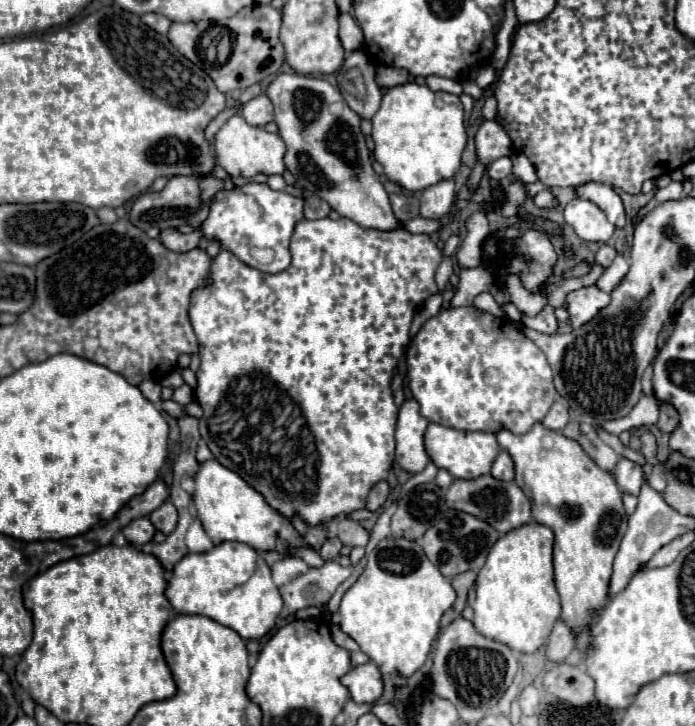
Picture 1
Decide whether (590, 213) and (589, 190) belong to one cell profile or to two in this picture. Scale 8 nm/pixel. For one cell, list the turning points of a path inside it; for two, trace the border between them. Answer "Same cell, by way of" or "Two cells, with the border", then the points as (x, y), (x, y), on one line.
Two cells, with the border (578, 196), (595, 203), (618, 230)

